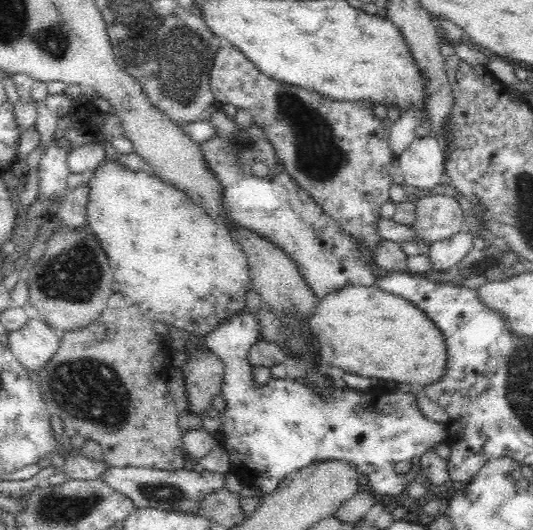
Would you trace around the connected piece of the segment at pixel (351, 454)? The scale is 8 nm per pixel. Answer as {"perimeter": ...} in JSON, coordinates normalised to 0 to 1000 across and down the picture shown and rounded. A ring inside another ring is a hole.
{"perimeter":[[[448,587],[420,604],[377,645],[405,668],[424,692],[418,709],[415,745],[424,757],[424,774],[415,781],[420,817],[415,836],[432,864],[433,894],[439,894],[462,919],[480,919],[503,932],[522,921],[525,908],[572,879],[615,870],[645,870],[668,881],[672,892],[689,904],[690,925],[713,947],[741,942],[790,891],[790,860],[799,849],[820,843],[837,832],[835,798],[820,798],[792,779],[777,743],[767,740],[687,740],[666,732],[615,732],[598,740],[552,715],[508,715],[495,728],[473,723],[475,692],[465,681],[469,655],[488,642],[486,611],[467,587]],[[747,872],[769,872],[773,883],[762,894],[745,894],[739,881]]]}

